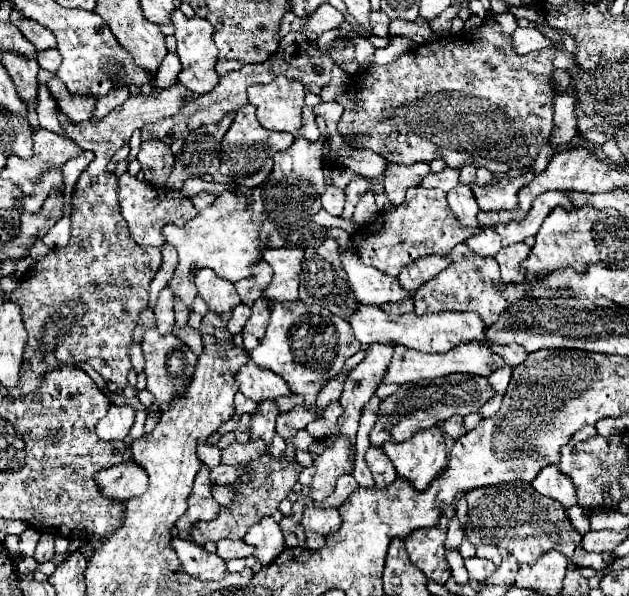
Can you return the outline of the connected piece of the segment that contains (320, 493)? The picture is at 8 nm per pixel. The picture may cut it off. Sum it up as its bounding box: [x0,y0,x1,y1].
[310,436,352,502]

